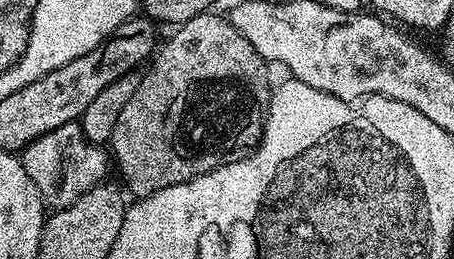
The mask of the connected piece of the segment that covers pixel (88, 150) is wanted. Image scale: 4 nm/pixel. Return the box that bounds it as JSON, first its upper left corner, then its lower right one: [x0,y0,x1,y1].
[22,121,110,211]

